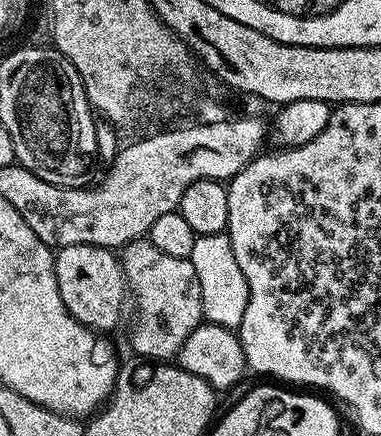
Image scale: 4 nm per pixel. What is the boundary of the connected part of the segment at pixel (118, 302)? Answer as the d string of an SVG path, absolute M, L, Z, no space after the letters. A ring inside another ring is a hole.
M65 245L54 254L55 274L57 275L57 291L61 291L61 299L73 315L88 329L107 331L119 325L119 316L123 313L123 297L125 298L125 282L123 268L119 266L116 254L110 249L102 249L100 245Z

